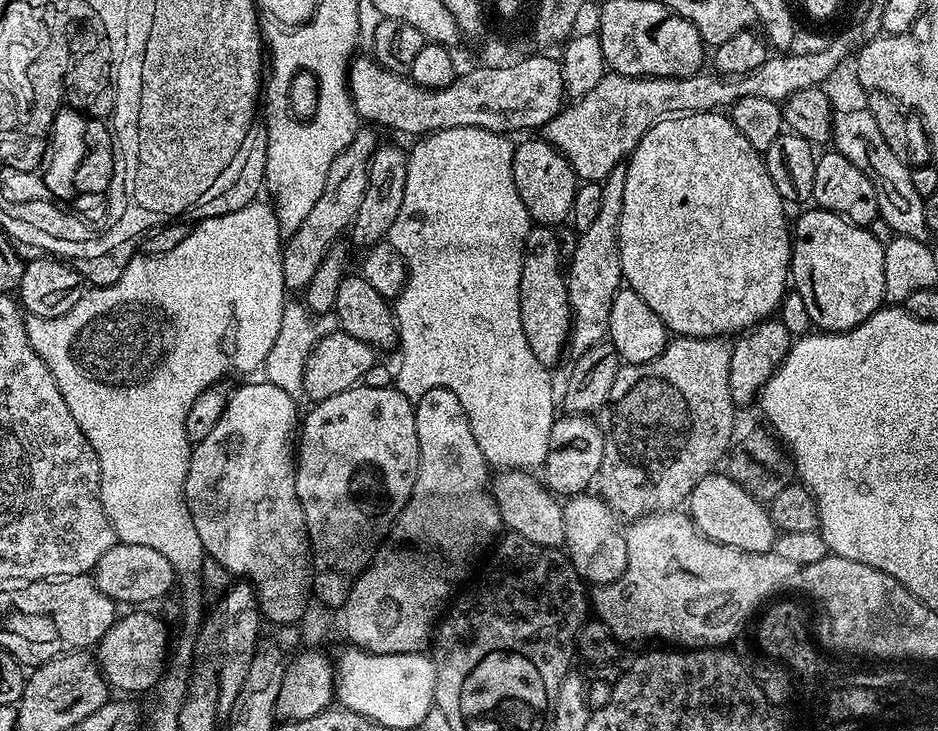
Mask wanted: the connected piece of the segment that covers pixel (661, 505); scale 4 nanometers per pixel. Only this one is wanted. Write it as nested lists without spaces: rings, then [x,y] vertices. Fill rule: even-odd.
[[[676,336],[669,339],[668,345],[664,347],[662,354],[658,354],[658,358],[654,358],[650,362],[624,364],[620,367],[614,378],[614,386],[610,386],[610,398],[606,405],[606,411],[603,413],[603,416],[605,415],[604,420],[602,419],[604,453],[602,454],[602,466],[598,477],[598,485],[600,484],[598,492],[604,497],[608,505],[621,513],[632,512],[631,514],[644,514],[649,510],[676,508],[687,501],[688,495],[694,490],[694,486],[698,486],[698,482],[703,476],[708,476],[717,471],[719,464],[716,463],[720,459],[720,463],[725,459],[726,453],[733,443],[732,427],[736,424],[736,412],[738,412],[738,405],[733,402],[730,394],[731,353],[732,344],[727,339],[718,336]]]

